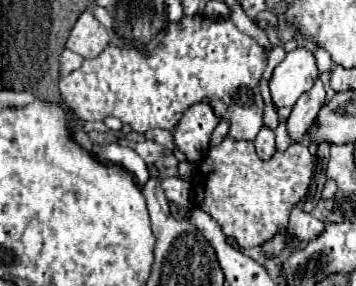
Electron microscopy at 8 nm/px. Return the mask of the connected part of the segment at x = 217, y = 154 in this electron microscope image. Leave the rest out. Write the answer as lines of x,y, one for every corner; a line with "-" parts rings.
229,134
223,136
223,140
217,146
209,146
201,162
197,164
195,176
193,176
193,202
205,210
221,224
223,232
237,242
241,250
259,246
267,240
271,240
279,230
283,230
289,224
289,212
295,204
303,202
309,192
309,184
313,180
315,172
315,158
309,154
307,146
301,142
289,144
285,152
275,150
275,154
269,160
261,160
255,152
253,142
249,140
233,140

